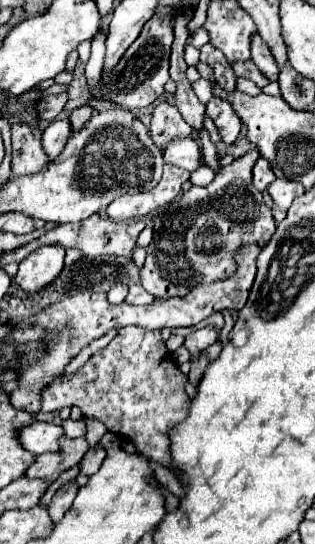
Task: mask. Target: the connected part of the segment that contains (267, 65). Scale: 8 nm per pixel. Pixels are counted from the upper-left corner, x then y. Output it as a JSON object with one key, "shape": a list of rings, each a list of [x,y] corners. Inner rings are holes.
{"shape":[[[254,34],[254,36],[252,36],[250,50],[252,50],[252,60],[254,60],[254,64],[256,64],[270,80],[278,80],[276,62],[272,62],[272,54],[270,54],[266,42],[260,38],[260,34]]]}

